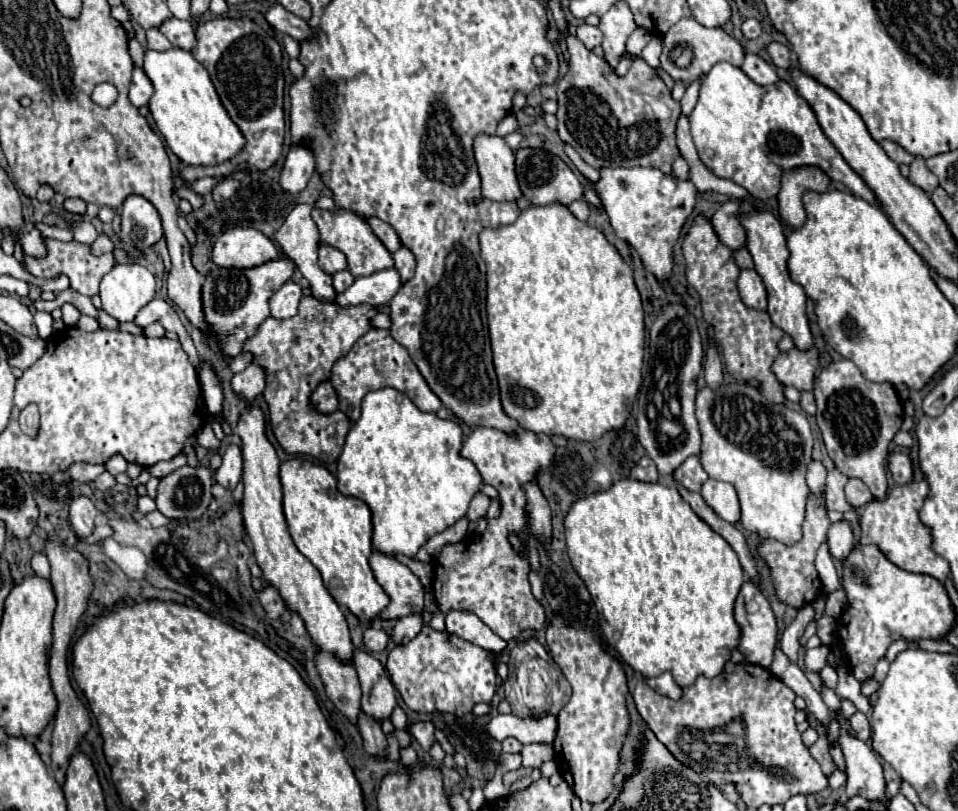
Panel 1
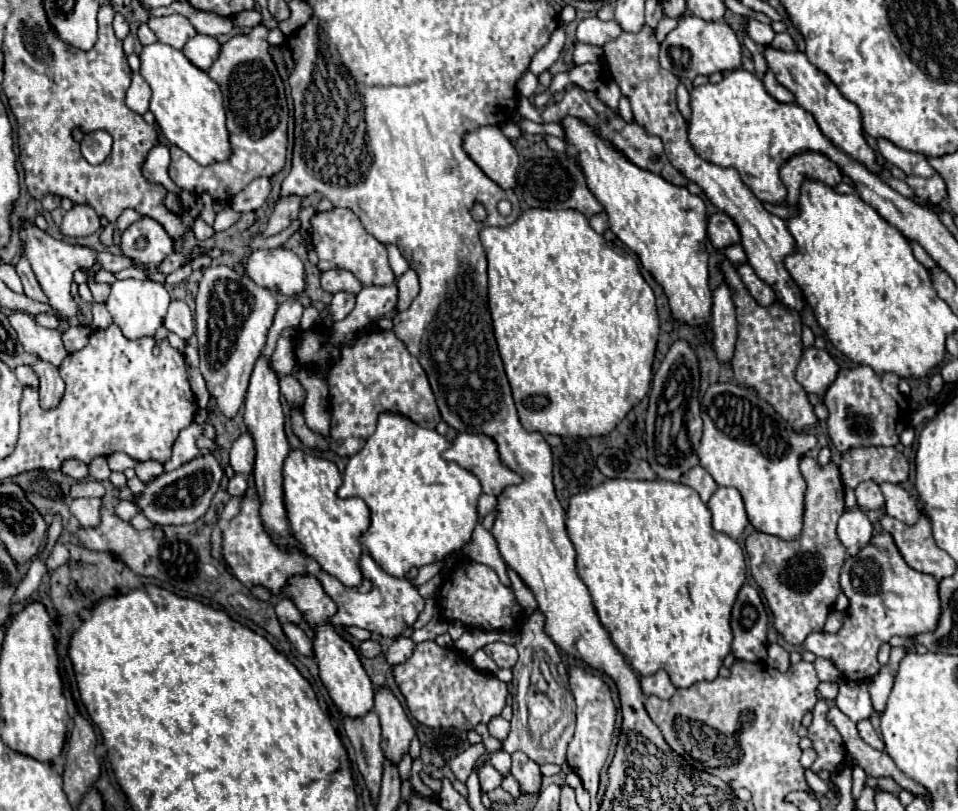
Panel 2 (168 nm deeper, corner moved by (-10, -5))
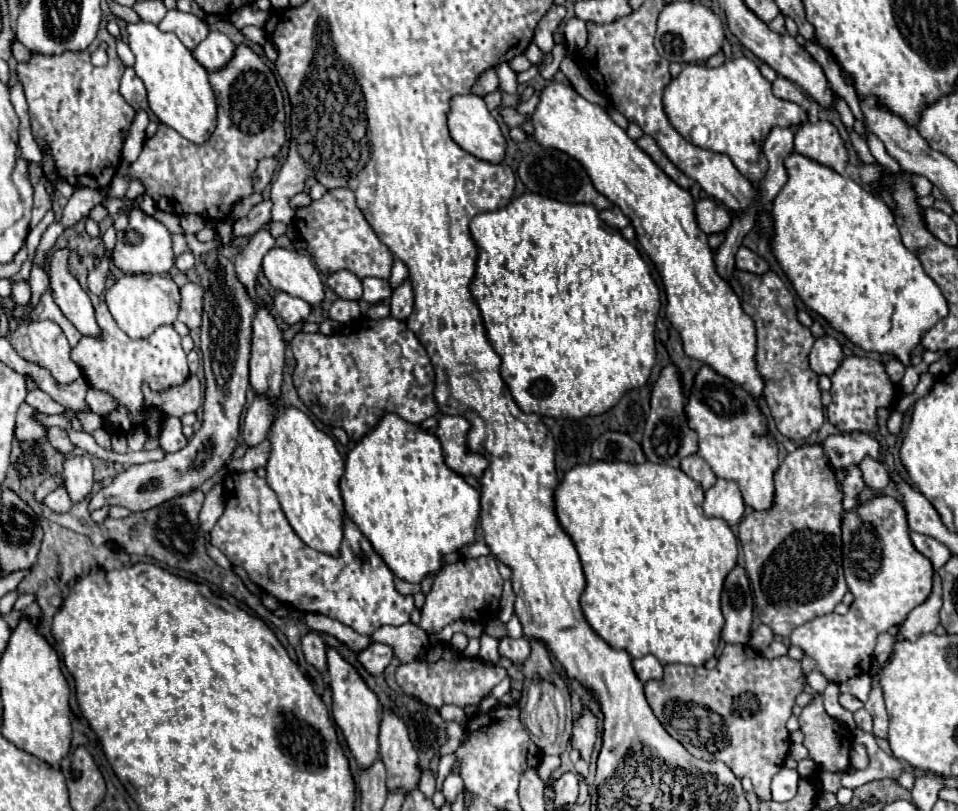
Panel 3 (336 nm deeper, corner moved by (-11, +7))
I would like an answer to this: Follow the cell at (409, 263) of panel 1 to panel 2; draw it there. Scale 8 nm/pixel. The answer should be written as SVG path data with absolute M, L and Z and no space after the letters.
M408 268L398 280L396 280L396 286L398 286L398 310L406 310L410 306L410 302L418 296L420 292L420 284L418 284L418 274Z

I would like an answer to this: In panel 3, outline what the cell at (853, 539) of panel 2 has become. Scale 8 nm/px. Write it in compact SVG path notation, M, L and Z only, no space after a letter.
M851 466L845 468L845 480L843 480L843 508L845 510L853 510L857 506L857 494L865 488L863 476L859 472L859 466Z

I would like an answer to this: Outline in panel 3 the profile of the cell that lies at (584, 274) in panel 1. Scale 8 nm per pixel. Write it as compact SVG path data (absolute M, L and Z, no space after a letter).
M525 192L519 198L513 198L505 208L495 210L495 212L483 212L477 214L471 224L469 224L471 238L475 240L477 246L477 264L475 264L475 276L471 282L471 294L479 306L483 326L487 332L487 338L493 346L493 350L501 358L501 378L505 386L509 388L513 400L523 412L535 412L541 416L551 416L551 418L585 418L585 416L597 416L613 408L619 398L631 390L631 388L641 388L656 362L656 338L655 325L657 312L659 312L659 290L649 274L647 264L639 256L637 248L629 244L623 234L605 224L599 218L599 212L591 208L591 204L565 204L557 202L551 198L545 198L541 194Z

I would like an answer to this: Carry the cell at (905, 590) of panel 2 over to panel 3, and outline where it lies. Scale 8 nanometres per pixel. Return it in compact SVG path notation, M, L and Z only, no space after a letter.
M877 496L869 502L857 504L853 510L843 512L843 570L845 580L855 596L855 602L851 604L849 612L845 616L839 614L827 614L819 616L799 628L795 628L789 636L791 646L797 646L803 650L805 656L813 658L817 662L817 670L835 684L841 684L849 680L851 676L859 676L871 670L871 654L875 648L875 640L881 632L889 630L891 626L899 626L911 608L915 604L923 604L927 596L931 594L933 586L933 566L931 562L915 550L911 538L909 538L909 526L907 526L907 514L901 502L897 502L891 496Z

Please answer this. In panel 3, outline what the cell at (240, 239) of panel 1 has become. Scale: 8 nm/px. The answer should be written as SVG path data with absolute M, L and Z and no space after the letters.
M273 248L263 258L263 274L277 292L299 296L311 306L323 302L323 282L313 260L293 248Z

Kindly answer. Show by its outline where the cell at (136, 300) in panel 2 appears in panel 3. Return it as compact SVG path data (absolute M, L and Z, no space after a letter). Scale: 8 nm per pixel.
M123 274L107 292L105 302L109 306L111 316L119 324L123 332L127 332L131 338L147 338L151 332L155 332L163 324L173 324L177 320L181 296L179 286L171 280L171 276L133 276Z

